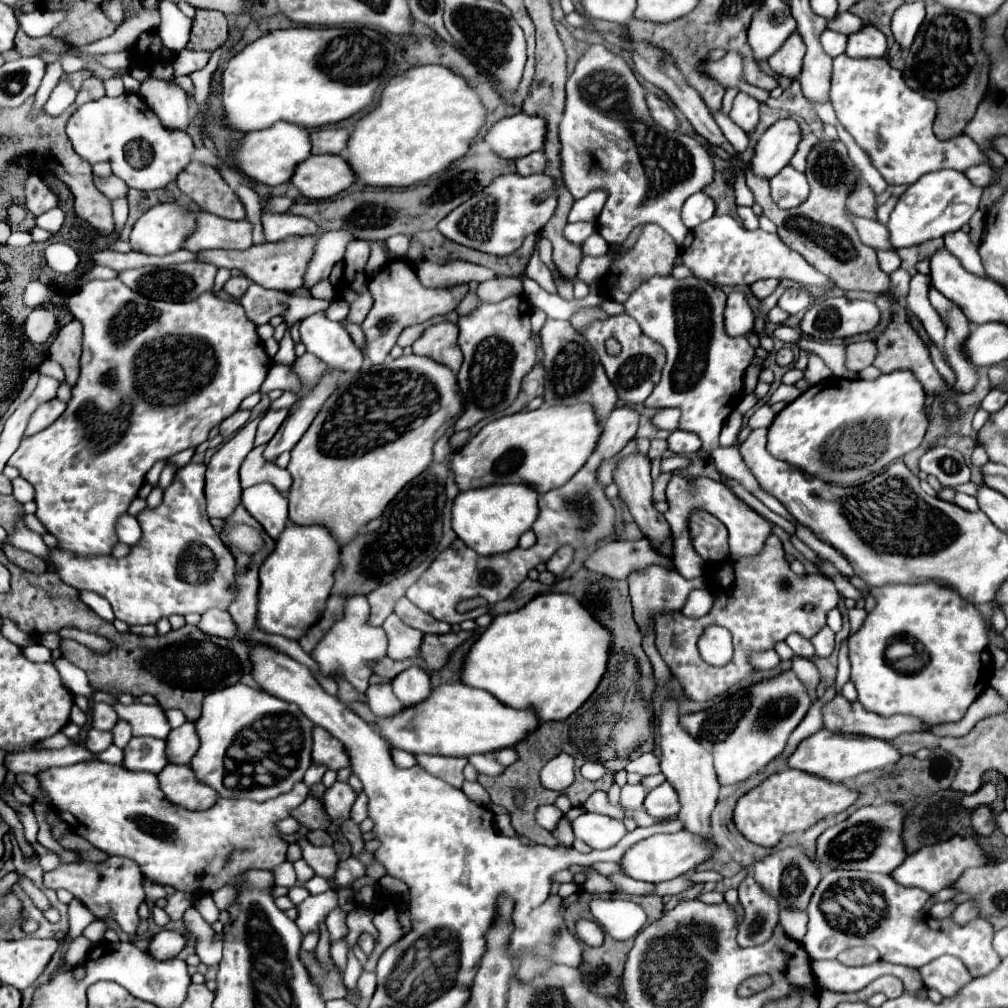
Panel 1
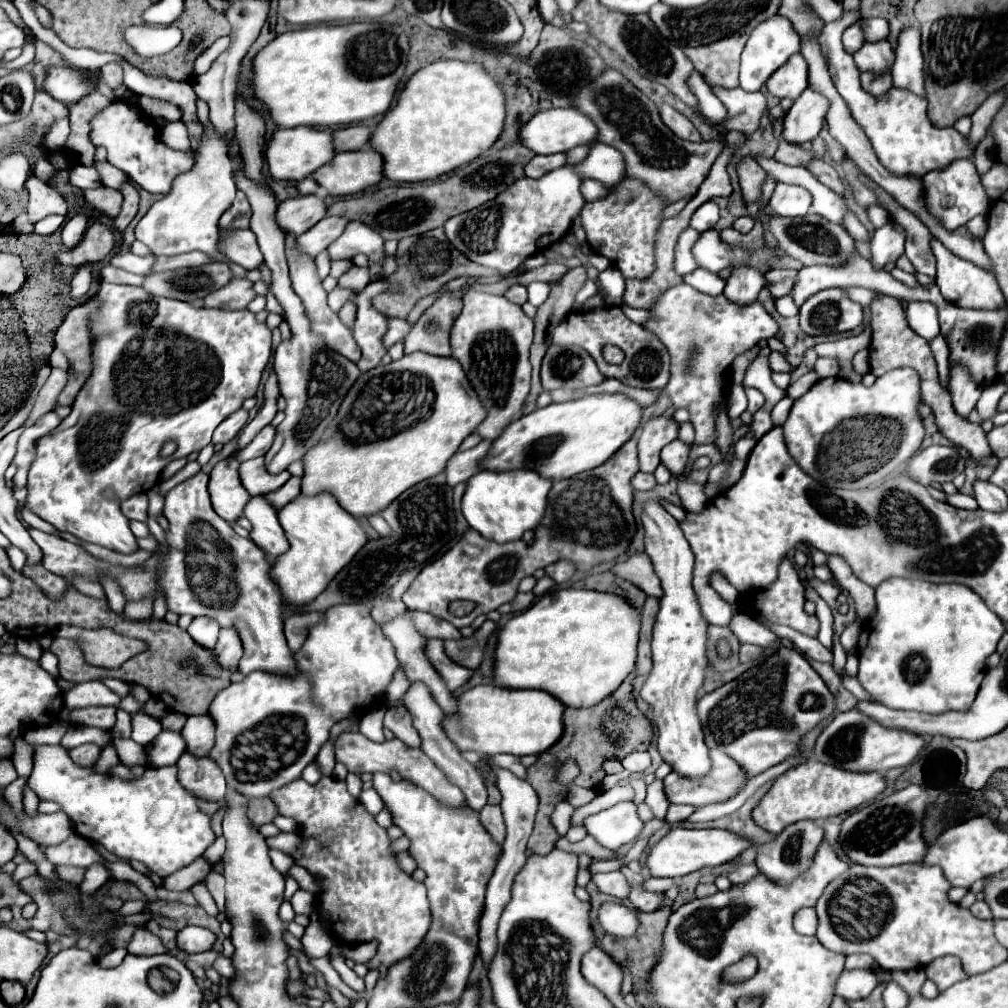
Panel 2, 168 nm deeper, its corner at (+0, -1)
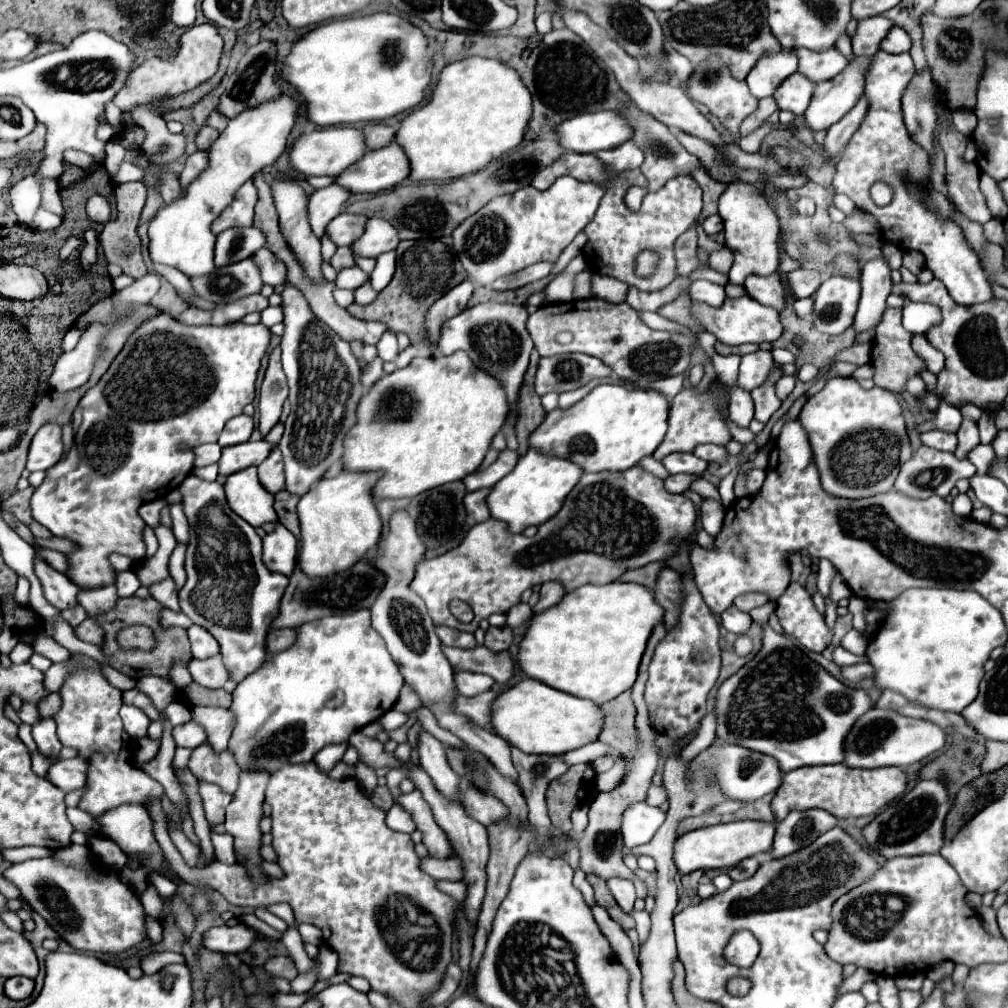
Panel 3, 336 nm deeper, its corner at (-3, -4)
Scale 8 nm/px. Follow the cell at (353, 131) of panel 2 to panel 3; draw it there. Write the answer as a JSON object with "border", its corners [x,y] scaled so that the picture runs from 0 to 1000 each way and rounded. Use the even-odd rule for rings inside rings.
{"border":[[[365,122],[361,124],[361,138],[363,138],[363,146],[365,148],[377,148],[383,146],[385,142],[389,142],[391,138],[391,128],[377,124],[377,122]]]}

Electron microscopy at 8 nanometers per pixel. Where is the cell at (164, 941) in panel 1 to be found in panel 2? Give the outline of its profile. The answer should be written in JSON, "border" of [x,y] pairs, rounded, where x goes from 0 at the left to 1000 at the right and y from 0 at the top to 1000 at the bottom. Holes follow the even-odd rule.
{"border":[[[186,919],[182,923],[178,923],[176,927],[176,938],[184,944],[203,944],[209,942],[211,935],[213,935],[213,927],[207,921],[199,921],[199,919]]]}

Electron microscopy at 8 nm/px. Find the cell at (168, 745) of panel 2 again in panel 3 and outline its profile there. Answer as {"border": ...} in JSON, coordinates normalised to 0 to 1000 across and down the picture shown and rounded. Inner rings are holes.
{"border":[[[187,715],[183,719],[173,721],[171,731],[175,735],[175,741],[185,741],[185,743],[192,743],[204,735],[202,723],[198,719],[194,719],[192,715]]]}

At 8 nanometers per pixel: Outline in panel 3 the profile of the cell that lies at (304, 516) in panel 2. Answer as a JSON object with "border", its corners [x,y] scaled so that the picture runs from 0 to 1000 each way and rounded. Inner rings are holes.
{"border":[[[337,469],[331,475],[319,475],[294,501],[298,517],[298,551],[296,563],[306,572],[331,570],[355,559],[377,535],[377,515],[367,491],[369,481],[377,471]]]}

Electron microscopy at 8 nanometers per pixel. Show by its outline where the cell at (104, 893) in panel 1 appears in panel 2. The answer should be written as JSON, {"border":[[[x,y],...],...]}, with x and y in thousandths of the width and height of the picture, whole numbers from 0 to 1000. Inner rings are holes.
{"border":[[[136,923],[130,933],[130,944],[132,948],[152,948],[152,946],[164,946],[166,940],[160,937],[160,933],[150,927],[148,923]]]}

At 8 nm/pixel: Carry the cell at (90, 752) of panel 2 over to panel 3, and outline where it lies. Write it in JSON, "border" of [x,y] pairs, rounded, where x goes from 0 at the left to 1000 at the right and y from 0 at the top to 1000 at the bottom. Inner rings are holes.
{"border":[[[79,751],[62,753],[60,757],[56,755],[48,763],[48,775],[52,775],[56,781],[60,781],[65,787],[85,779],[85,769],[87,769],[87,755]]]}

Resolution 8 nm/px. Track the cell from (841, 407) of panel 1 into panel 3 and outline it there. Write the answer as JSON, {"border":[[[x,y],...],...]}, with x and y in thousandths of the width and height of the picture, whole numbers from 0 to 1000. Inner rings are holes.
{"border":[[[845,374],[823,376],[815,388],[800,398],[792,418],[802,430],[815,483],[829,493],[853,495],[879,489],[897,457],[905,453],[891,394],[873,384],[859,388]]]}

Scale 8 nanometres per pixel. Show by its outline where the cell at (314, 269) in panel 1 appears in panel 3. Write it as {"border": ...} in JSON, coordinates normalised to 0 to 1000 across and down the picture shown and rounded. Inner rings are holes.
{"border":[[[365,217],[361,233],[347,243],[349,253],[353,255],[375,255],[377,251],[393,247],[397,241],[393,227],[381,217]]]}

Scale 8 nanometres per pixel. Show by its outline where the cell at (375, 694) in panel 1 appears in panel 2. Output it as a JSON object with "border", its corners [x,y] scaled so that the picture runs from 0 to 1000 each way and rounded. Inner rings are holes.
{"border":[[[384,702],[382,722],[386,722],[406,742],[416,742],[418,740],[416,726],[410,722],[410,714],[408,714],[408,710],[402,702]]]}

